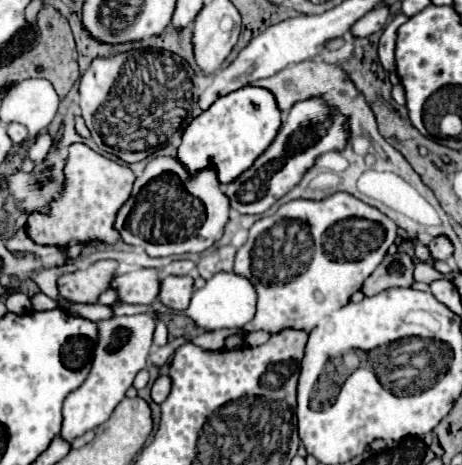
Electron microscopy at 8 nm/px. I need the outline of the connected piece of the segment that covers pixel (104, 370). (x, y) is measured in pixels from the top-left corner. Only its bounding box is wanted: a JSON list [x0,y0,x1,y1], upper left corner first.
[61,314,155,442]

